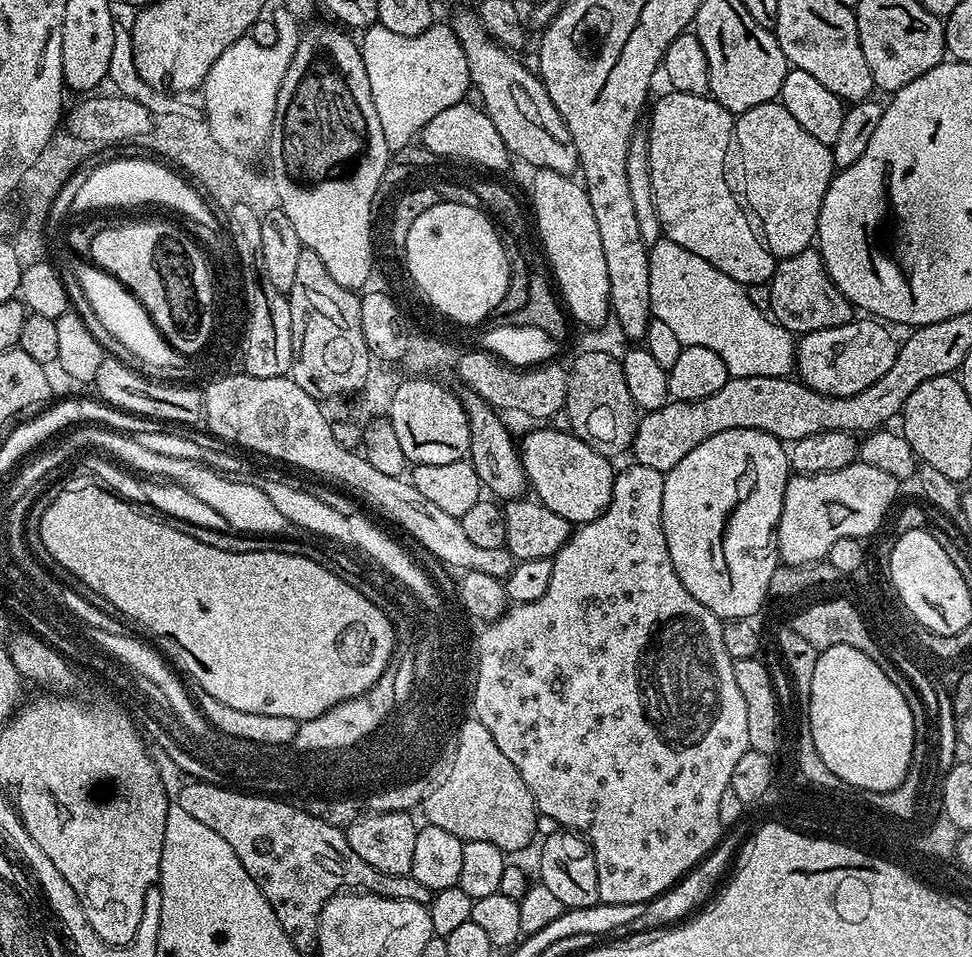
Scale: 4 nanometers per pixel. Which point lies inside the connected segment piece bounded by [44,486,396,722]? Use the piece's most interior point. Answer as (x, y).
(268, 633)

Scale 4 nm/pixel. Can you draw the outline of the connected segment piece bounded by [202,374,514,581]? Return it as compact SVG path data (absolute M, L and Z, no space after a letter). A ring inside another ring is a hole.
M233 374L228 376L222 376L213 379L209 383L208 389L203 389L202 392L202 420L203 423L208 423L206 426L207 431L212 433L213 436L218 436L221 439L227 441L229 445L235 446L237 449L246 450L244 448L249 448L252 452L261 452L264 456L269 456L272 460L281 460L284 464L293 464L296 468L301 468L304 472L313 472L316 476L325 476L328 480L333 480L336 484L345 484L352 492L357 492L366 503L372 508L377 508L382 515L388 520L393 520L402 531L408 536L413 536L430 555L436 560L441 560L444 564L449 564L452 568L460 568L463 573L465 572L477 572L478 574L490 574L494 578L498 578L500 581L505 580L510 573L512 573L512 565L514 563L512 555L508 553L507 547L495 548L494 550L486 550L482 546L477 546L475 542L470 542L470 538L466 538L466 530L462 530L462 522L460 517L454 514L445 514L439 506L431 503L425 496L420 493L419 490L414 490L414 486L407 479L401 478L399 476L391 477L387 474L382 474L379 470L374 470L373 466L367 462L366 458L359 451L346 449L345 446L340 446L337 439L334 438L333 431L331 430L329 417L324 417L324 412L322 409L321 401L316 400L310 394L306 394L306 390L302 390L302 386L298 386L295 382L288 376L275 376L274 378L254 378L247 374Z

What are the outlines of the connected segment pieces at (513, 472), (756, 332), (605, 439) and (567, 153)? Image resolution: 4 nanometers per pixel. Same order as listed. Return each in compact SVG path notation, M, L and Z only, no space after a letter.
M465 391L462 401L464 410L468 415L468 425L470 426L470 442L472 443L470 459L474 470L478 470L481 485L487 491L489 488L493 492L489 493L501 501L521 499L526 492L526 481L524 470L520 466L517 441L515 439L512 441L507 426L502 421L496 420L496 416L498 417L497 409L490 407L478 394Z
M661 239L650 245L650 302L655 319L666 322L685 348L706 346L726 362L729 377L788 376L796 363L793 333L776 323L771 315L750 302L745 285L734 282L706 258L690 254L686 246Z
M584 352L573 358L566 371L568 385L563 415L568 416L567 427L572 435L609 458L627 453L635 438L638 409L626 386L623 363L608 352Z
M468 8L458 9L450 19L450 27L462 46L462 54L466 54L471 87L480 91L479 103L490 122L494 122L498 134L502 134L502 142L506 142L509 153L513 157L521 156L533 169L545 168L572 176L580 162L578 150L566 122L562 122L562 114L558 114L554 102L550 102L550 94L539 75L533 69L531 72L516 57L519 55L515 51L489 38L473 9L472 12Z

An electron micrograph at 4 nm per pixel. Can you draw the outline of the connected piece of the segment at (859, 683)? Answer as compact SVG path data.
M830 646L816 657L806 711L814 746L826 766L855 784L870 788L892 787L903 776L908 753L914 750L916 723L910 714L910 706L906 706L904 689L896 683L893 677L884 673L878 662L874 662L874 658L862 654L862 650L854 650L854 646Z

